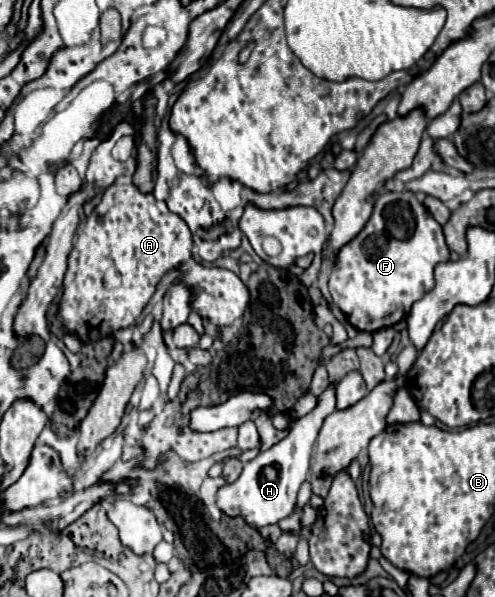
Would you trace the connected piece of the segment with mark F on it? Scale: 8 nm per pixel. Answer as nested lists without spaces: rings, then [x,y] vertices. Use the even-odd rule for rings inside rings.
[[[382,191],[376,197],[368,225],[332,259],[328,281],[332,301],[356,329],[372,333],[372,351],[384,355],[394,339],[392,325],[402,321],[412,303],[434,287],[434,267],[448,259],[450,251],[442,225],[434,221],[414,193]]]

